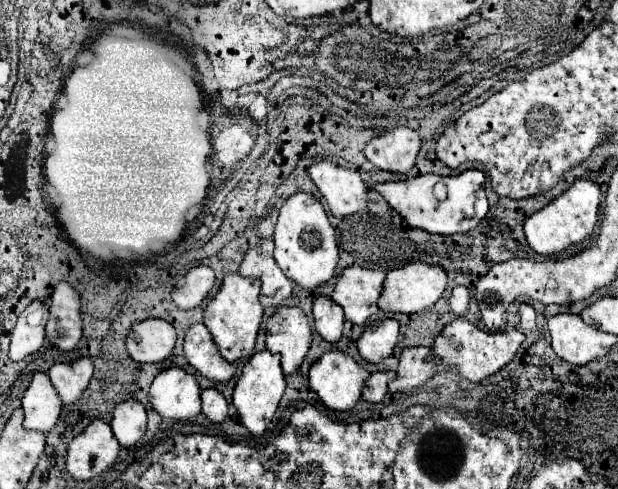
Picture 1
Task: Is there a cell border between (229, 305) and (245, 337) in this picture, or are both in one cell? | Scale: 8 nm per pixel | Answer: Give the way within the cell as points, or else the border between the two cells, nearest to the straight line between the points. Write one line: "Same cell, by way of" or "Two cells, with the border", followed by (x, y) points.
Same cell, by way of (241, 321)

